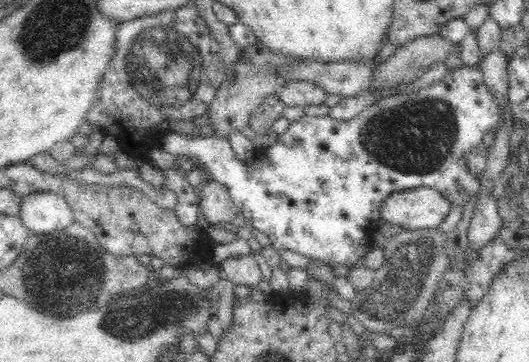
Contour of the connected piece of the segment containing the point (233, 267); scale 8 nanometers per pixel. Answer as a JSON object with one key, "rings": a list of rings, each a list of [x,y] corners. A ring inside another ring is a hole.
{"rings":[[[251,254],[243,256],[230,256],[223,260],[219,267],[226,273],[230,283],[234,285],[248,285],[248,287],[260,287],[262,273],[258,263]]]}

